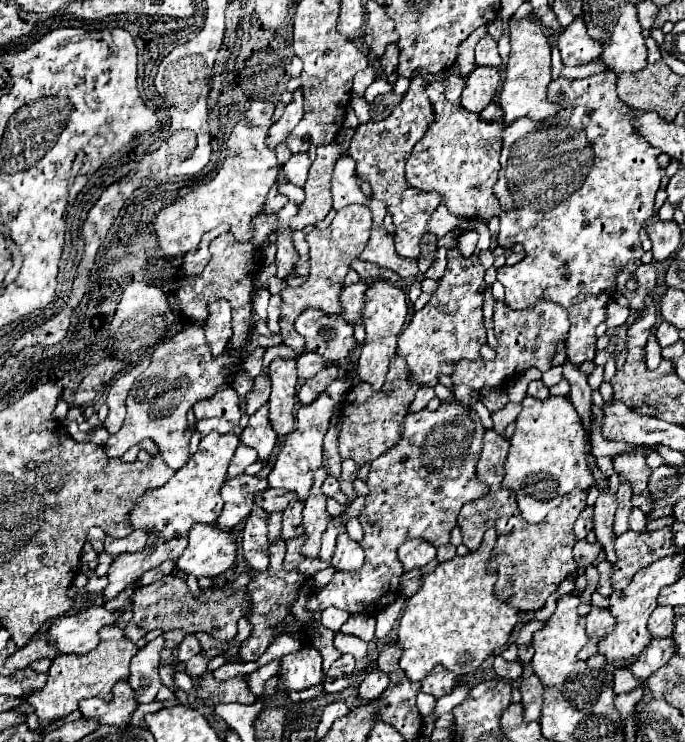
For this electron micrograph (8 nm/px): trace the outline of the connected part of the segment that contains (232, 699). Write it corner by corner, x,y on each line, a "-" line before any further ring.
209,669
195,679
195,689
197,689
197,697
211,709
215,709
217,703
247,703
247,705
251,705
257,701
255,693
251,693
245,677
217,681

